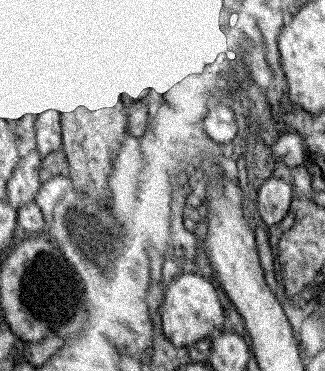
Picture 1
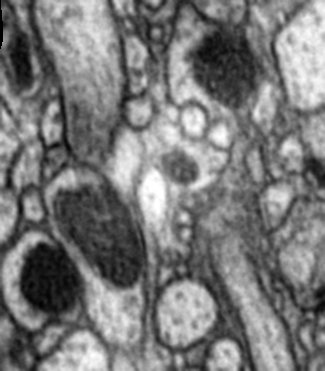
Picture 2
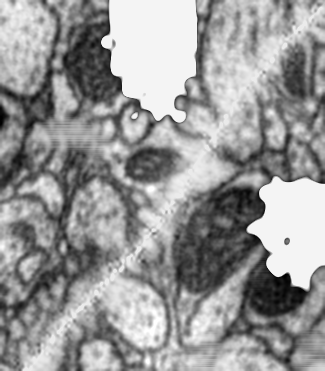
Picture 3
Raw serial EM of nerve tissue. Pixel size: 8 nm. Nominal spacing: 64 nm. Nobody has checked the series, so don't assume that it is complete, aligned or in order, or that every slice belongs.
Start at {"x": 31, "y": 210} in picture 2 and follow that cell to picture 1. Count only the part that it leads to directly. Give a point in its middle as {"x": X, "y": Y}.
{"x": 30, "y": 218}

